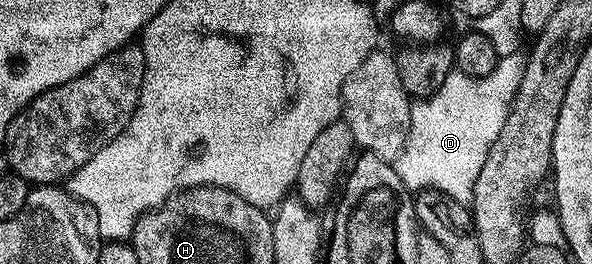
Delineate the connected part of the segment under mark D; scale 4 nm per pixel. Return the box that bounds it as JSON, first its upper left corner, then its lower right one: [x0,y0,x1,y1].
[395,52,526,203]

